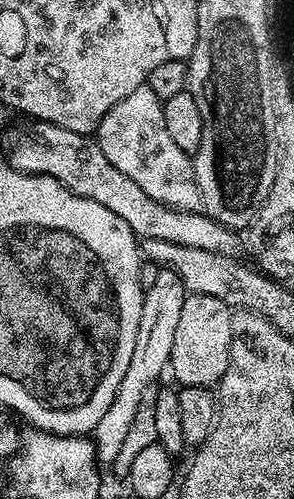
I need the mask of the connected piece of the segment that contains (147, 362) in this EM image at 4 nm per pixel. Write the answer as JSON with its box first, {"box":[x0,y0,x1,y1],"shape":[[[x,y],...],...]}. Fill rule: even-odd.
{"box":[92,270,187,465],"shape":[[[159,270],[156,274],[156,282],[143,291],[140,330],[136,330],[136,350],[132,350],[132,359],[128,361],[124,382],[120,382],[120,386],[114,392],[112,406],[108,406],[108,414],[104,414],[100,422],[96,422],[92,433],[94,455],[99,465],[113,465],[116,454],[120,454],[124,437],[132,427],[132,421],[136,419],[136,410],[140,410],[140,402],[144,400],[144,394],[159,383],[157,380],[161,378],[162,371],[164,373],[167,371],[176,326],[180,323],[180,309],[184,307],[184,298],[187,295],[181,278],[173,270]]]}

